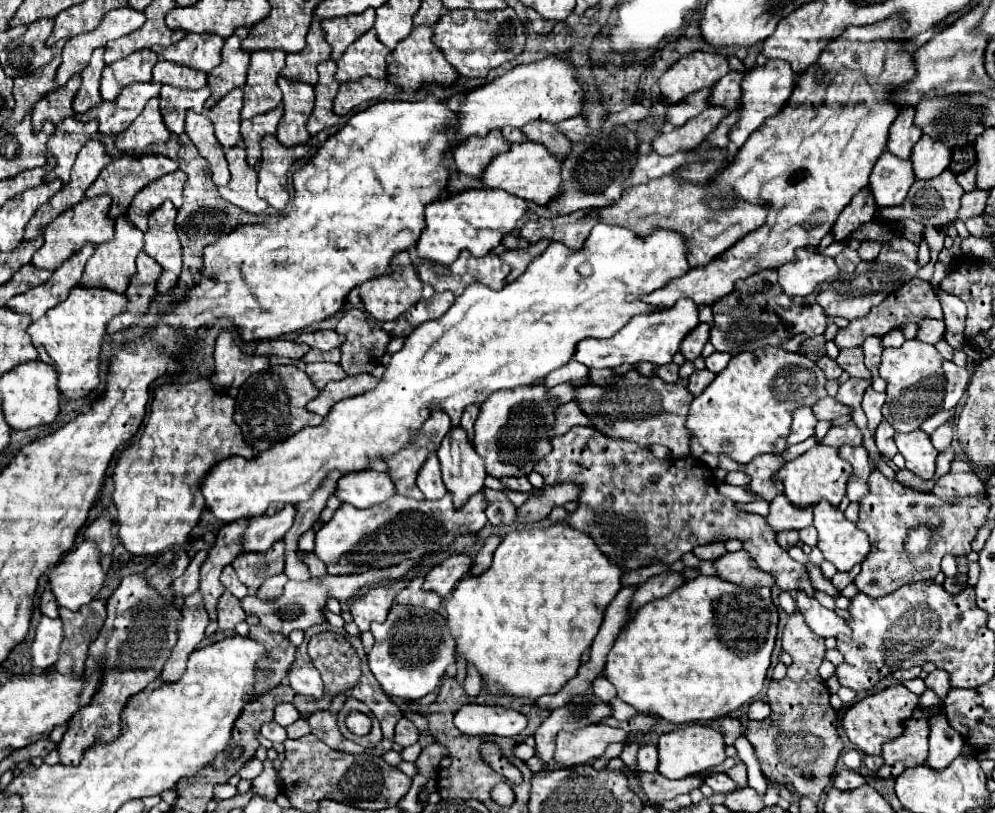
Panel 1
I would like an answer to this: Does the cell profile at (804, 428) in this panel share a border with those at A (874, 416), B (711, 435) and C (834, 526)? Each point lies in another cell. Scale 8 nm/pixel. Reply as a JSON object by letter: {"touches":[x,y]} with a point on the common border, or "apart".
{"A":"apart","B":{"touches":[791,422]},"C":"apart"}

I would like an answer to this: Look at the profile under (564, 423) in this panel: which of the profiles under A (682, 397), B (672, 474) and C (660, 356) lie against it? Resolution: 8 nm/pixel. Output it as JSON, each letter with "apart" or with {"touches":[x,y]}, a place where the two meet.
{"A":{"touches":[583,411]},"B":{"touches":[570,429]},"C":"apart"}

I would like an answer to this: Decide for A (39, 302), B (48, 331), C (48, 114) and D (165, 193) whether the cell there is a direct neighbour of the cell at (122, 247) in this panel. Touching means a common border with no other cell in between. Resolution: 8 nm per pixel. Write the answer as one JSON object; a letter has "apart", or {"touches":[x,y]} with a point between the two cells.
{"A":{"touches":[85,265]},"B":{"touches":[102,288]},"C":"apart","D":{"touches":[134,224]}}

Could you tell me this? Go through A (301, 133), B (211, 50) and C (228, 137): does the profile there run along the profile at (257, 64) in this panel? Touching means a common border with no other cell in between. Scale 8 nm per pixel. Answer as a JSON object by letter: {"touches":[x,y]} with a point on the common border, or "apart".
{"A":{"touches":[279,89]},"B":"apart","C":{"touches":[243,103]}}

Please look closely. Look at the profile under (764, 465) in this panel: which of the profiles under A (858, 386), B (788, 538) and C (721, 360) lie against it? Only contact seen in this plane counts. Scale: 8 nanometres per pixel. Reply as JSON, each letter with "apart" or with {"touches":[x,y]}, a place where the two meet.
{"A":"apart","B":"apart","C":"apart"}

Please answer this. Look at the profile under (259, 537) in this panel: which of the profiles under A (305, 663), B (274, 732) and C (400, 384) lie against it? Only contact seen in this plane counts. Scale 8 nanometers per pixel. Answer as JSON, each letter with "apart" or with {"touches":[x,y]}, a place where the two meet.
{"A":"apart","B":"apart","C":{"touches":[260,515]}}

